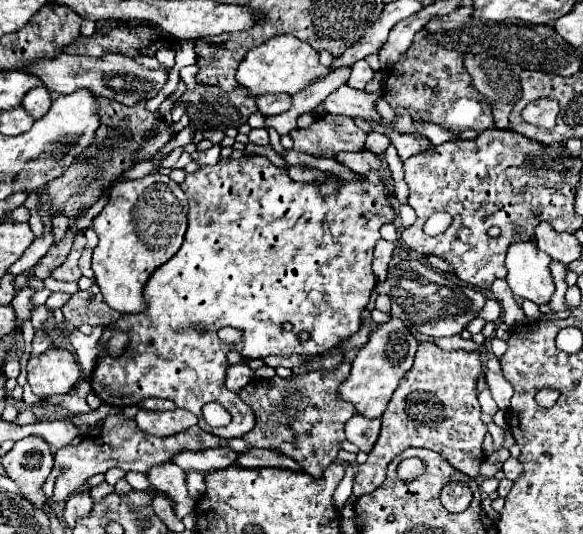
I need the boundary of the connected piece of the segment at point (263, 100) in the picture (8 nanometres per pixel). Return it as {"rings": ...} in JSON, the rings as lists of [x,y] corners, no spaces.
{"rings":[[[285,94],[257,96],[257,108],[265,116],[275,116],[275,114],[287,112],[291,106],[293,106],[293,96],[285,96]]]}

